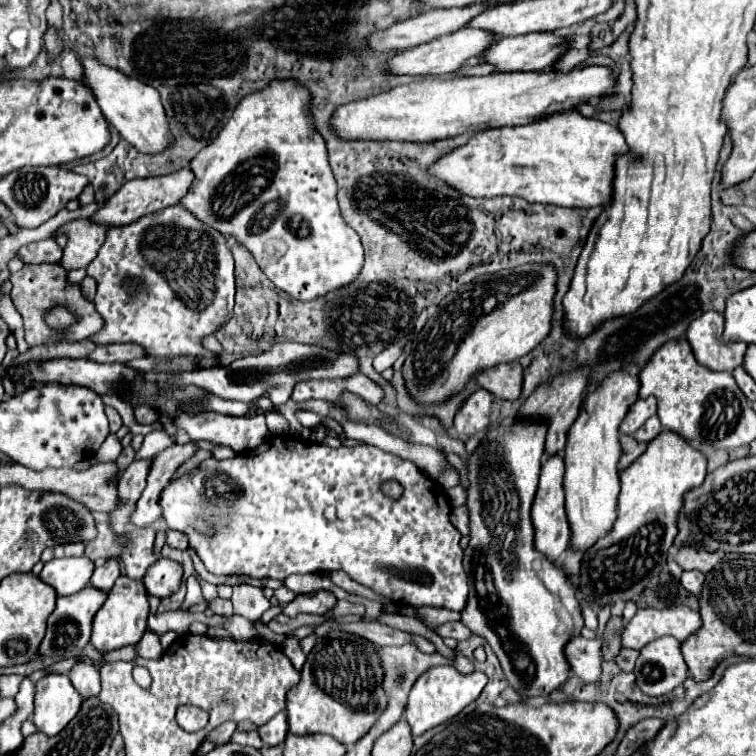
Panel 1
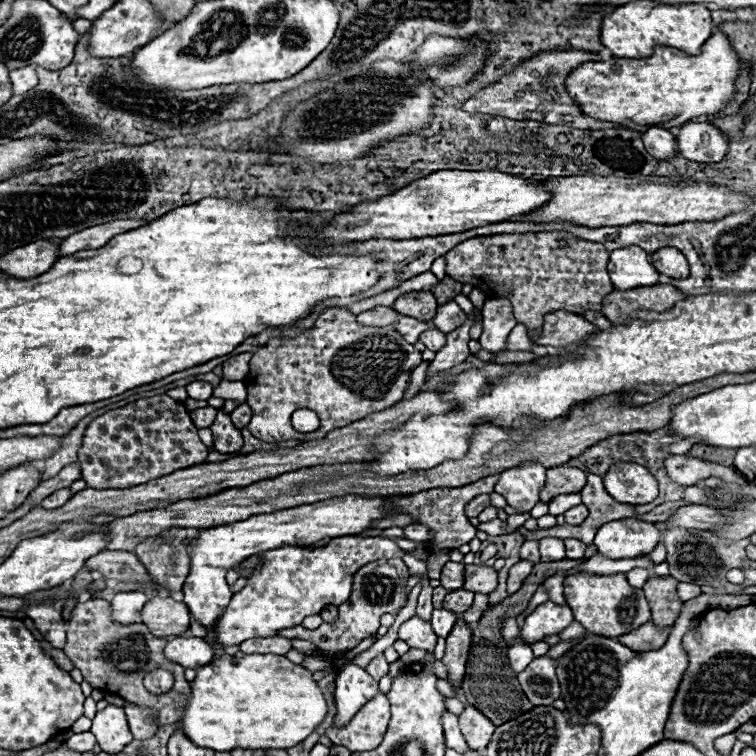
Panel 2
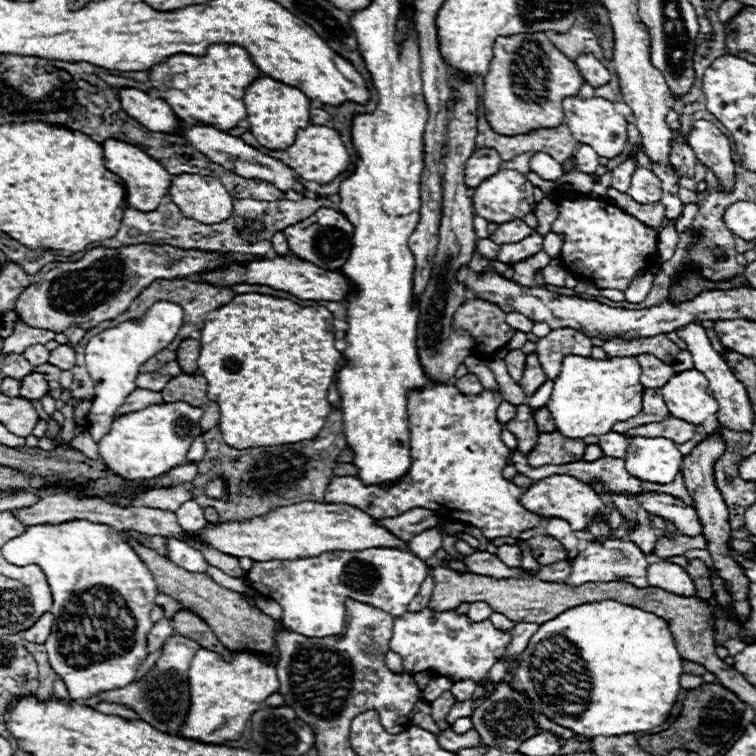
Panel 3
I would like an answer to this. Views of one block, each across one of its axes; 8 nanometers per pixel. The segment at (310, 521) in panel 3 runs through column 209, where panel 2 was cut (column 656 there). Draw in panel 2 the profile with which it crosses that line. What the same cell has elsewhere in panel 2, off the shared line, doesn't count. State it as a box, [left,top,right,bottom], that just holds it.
[594,518,658,558]

